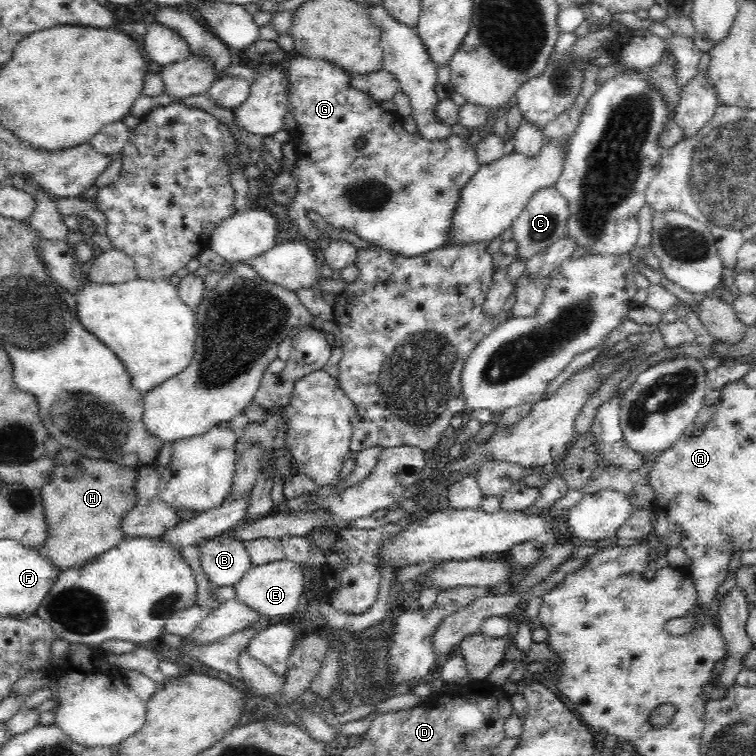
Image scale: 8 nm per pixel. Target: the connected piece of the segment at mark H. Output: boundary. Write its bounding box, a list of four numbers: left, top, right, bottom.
[38,447,138,572]

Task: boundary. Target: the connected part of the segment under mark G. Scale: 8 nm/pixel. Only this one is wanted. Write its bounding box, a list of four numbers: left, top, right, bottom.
[279,54,481,257]

